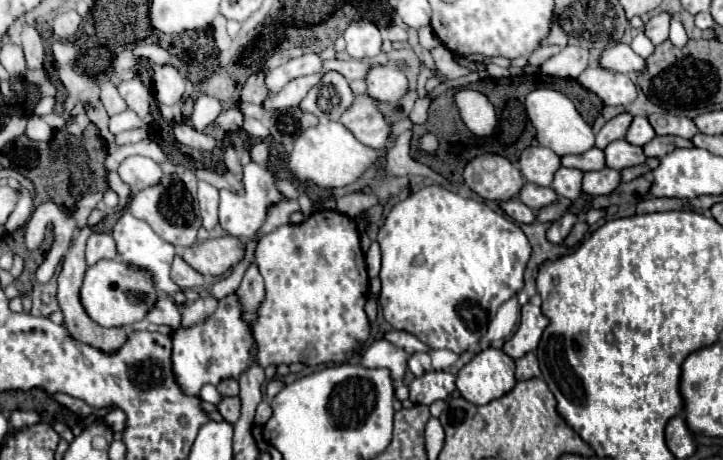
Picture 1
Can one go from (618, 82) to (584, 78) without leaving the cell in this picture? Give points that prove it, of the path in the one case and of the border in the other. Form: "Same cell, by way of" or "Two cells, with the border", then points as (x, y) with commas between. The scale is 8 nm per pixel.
Same cell, by way of (602, 89)

